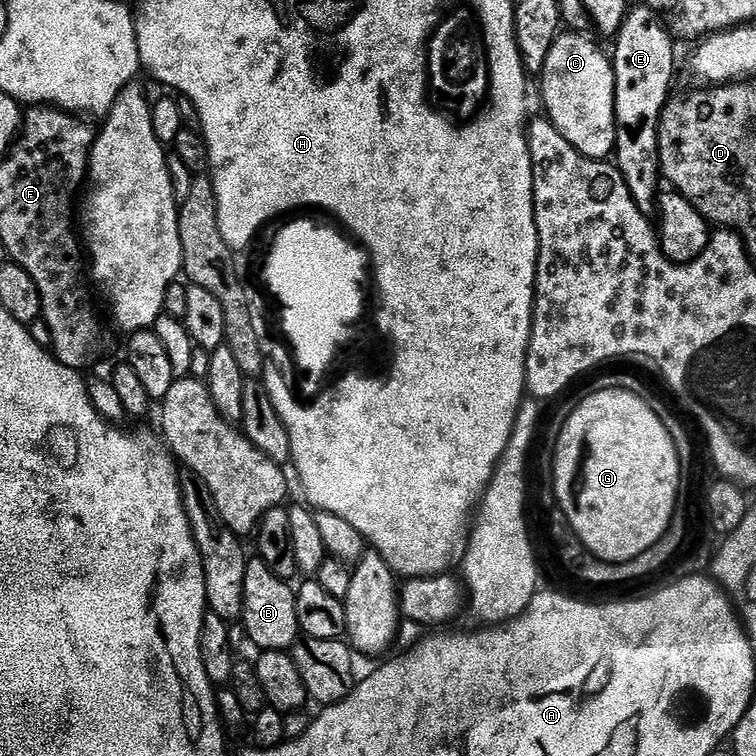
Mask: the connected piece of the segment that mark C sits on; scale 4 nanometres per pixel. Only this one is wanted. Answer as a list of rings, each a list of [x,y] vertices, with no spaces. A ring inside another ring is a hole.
[[[574,31],[557,35],[554,46],[546,56],[543,70],[538,74],[540,94],[549,118],[556,130],[570,142],[578,153],[594,160],[607,159],[616,147],[616,70],[611,57],[608,57],[594,44],[589,35]]]

